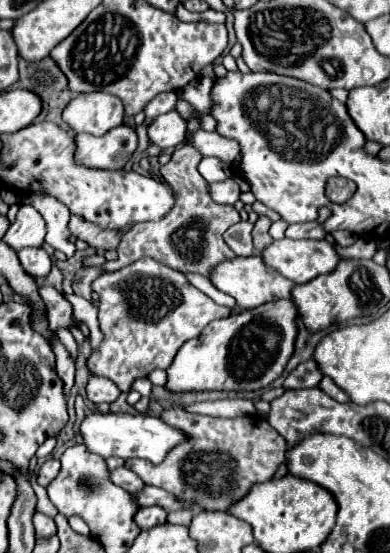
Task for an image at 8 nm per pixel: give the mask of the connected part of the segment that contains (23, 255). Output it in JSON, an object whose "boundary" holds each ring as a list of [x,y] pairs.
{"boundary":[[[43,246],[19,250],[19,260],[21,260],[25,272],[29,272],[33,278],[47,276],[49,270],[51,270],[51,266],[49,266],[49,254],[45,252]]]}

